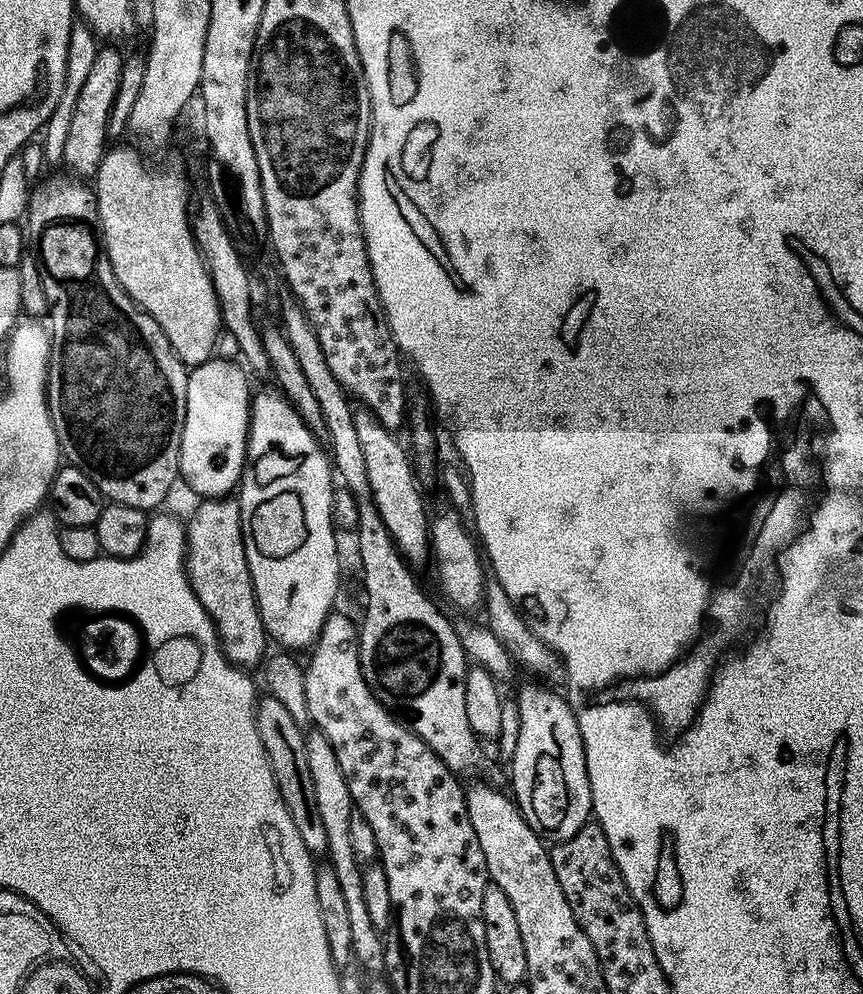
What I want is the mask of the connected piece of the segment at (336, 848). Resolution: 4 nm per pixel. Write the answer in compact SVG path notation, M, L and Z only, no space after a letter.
M318 730L307 733L304 741L310 758L310 778L314 778L314 795L318 797L315 815L320 816L320 824L324 827L324 840L328 843L327 859L332 865L334 874L338 874L338 886L342 886L342 898L346 898L346 915L350 917L350 938L352 939L352 955L355 963L361 964L368 972L380 972L384 968L384 940L379 929L370 922L366 911L366 898L362 898L362 868L354 858L354 850L350 847L350 818L354 811L350 786L346 786L346 778L342 774L342 766L338 766L338 758L334 754L334 746Z

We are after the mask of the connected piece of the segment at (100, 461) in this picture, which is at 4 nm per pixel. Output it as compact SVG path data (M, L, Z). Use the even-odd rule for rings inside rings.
M75 174L66 176L52 176L40 185L35 185L31 193L26 215L26 232L30 237L30 248L34 253L41 269L42 290L46 290L46 299L52 316L50 335L52 337L52 355L48 357L48 412L52 416L52 425L60 443L61 453L65 461L82 470L95 486L100 487L100 482L124 482L132 478L142 468L154 464L168 448L170 442L182 440L182 426L186 422L186 386L188 385L189 369L176 356L176 351L170 346L162 326L150 318L143 310L128 297L126 290L118 282L114 274L114 266L108 257L104 232L100 228L100 211L96 208L96 194L91 187L88 188L83 179Z

